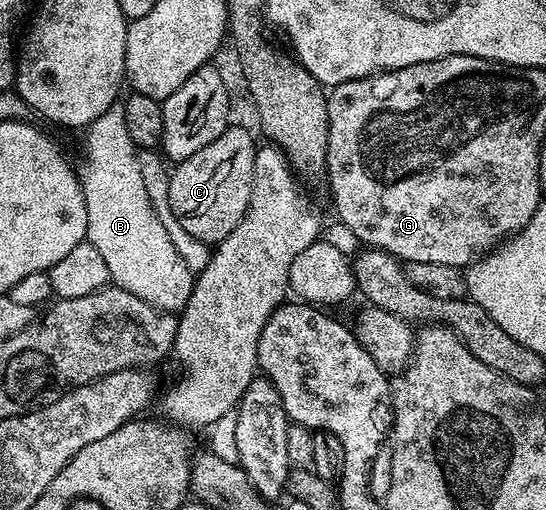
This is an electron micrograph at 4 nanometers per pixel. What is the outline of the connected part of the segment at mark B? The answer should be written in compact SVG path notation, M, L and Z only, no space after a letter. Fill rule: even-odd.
M116 102L84 131L84 159L80 164L83 195L87 205L85 240L105 258L109 280L142 298L156 310L183 310L195 276L176 251L156 215L144 188L138 150L126 128L125 109Z

